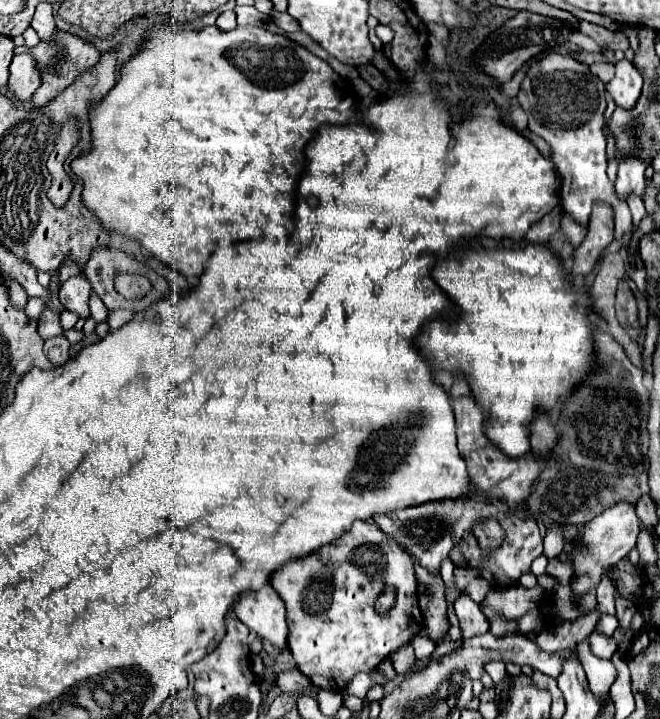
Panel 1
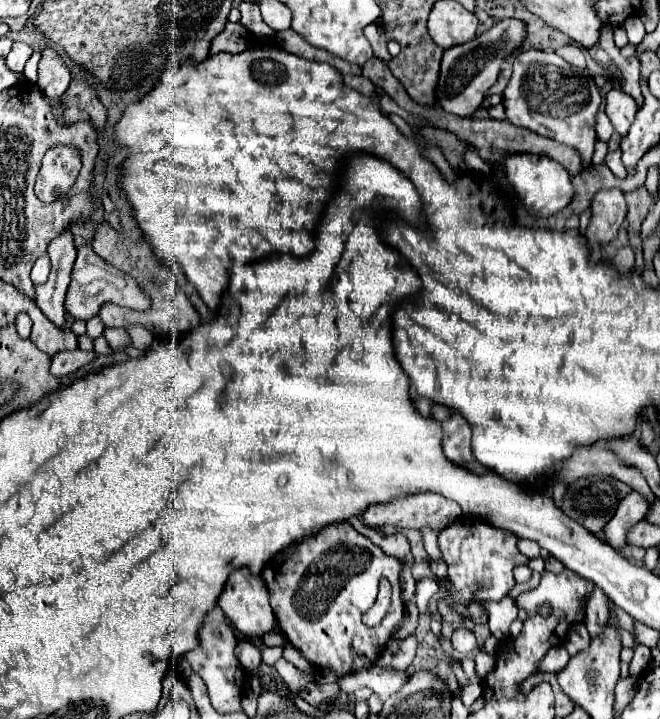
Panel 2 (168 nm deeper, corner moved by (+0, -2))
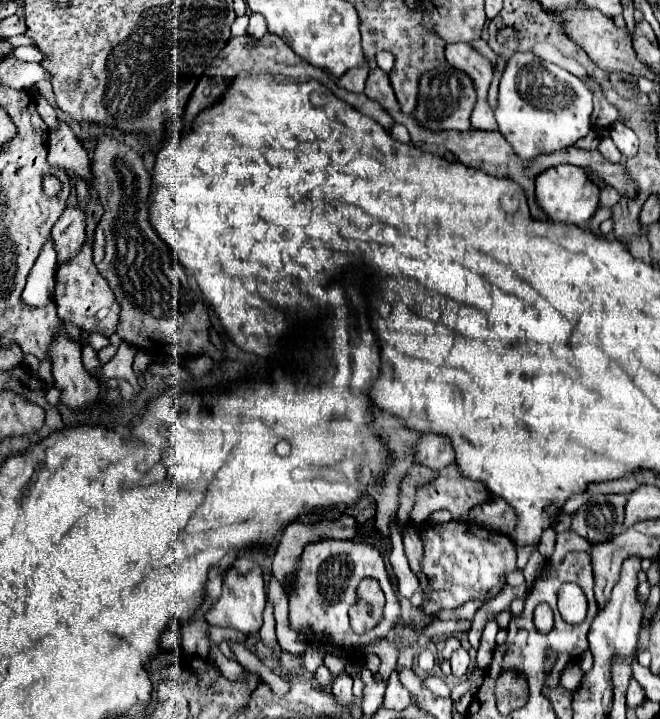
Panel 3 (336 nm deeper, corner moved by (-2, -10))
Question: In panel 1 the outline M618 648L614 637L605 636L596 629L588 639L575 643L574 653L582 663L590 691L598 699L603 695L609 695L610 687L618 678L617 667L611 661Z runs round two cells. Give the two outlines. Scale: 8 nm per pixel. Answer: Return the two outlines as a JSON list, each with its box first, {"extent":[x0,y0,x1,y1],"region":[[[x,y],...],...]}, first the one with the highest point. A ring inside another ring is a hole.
[{"extent":[587,629,619,660],"region":[[[596,629],[588,636],[587,640],[589,640],[592,654],[605,660],[611,660],[619,648],[614,637],[605,636],[605,634],[597,632]]]},{"extent":[574,639,619,699],"region":[[[587,639],[575,643],[574,653],[582,663],[590,691],[594,693],[594,696],[601,699],[603,695],[609,695],[610,687],[619,674],[613,662],[594,656]]]}]

